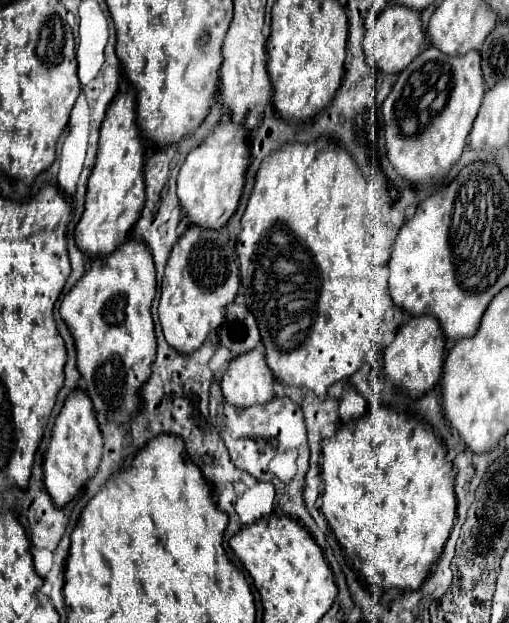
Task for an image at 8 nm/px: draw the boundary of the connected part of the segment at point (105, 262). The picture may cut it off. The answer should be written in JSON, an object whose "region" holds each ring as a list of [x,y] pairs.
{"region":[[[129,238],[109,256],[97,256],[91,260],[89,270],[83,278],[65,294],[61,302],[61,316],[67,322],[77,350],[77,368],[87,382],[87,394],[93,400],[97,414],[107,420],[115,420],[125,424],[135,408],[139,408],[137,392],[141,384],[151,374],[151,364],[155,360],[155,332],[151,318],[151,302],[155,298],[155,264],[151,258],[151,250],[143,240]]]}

